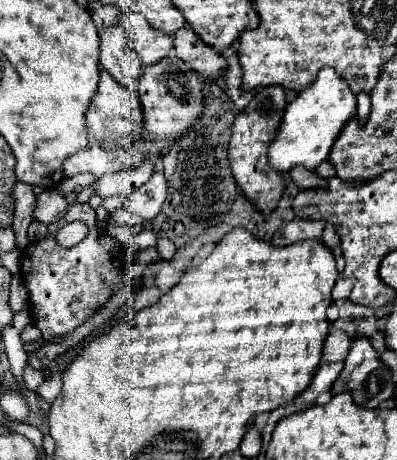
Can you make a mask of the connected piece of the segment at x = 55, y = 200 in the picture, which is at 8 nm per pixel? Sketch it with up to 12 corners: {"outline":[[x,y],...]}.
{"outline":[[59,190],[39,194],[35,220],[53,224],[69,204]]}

